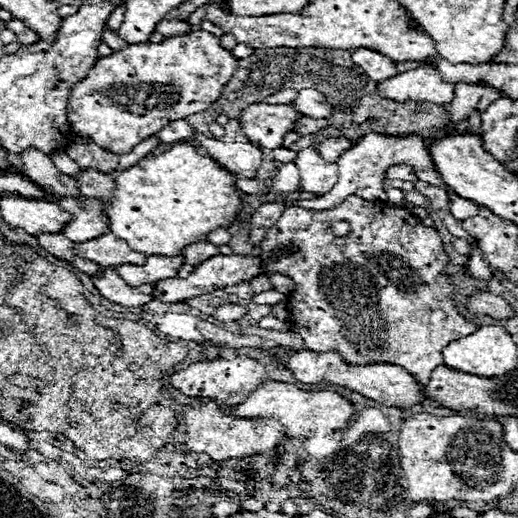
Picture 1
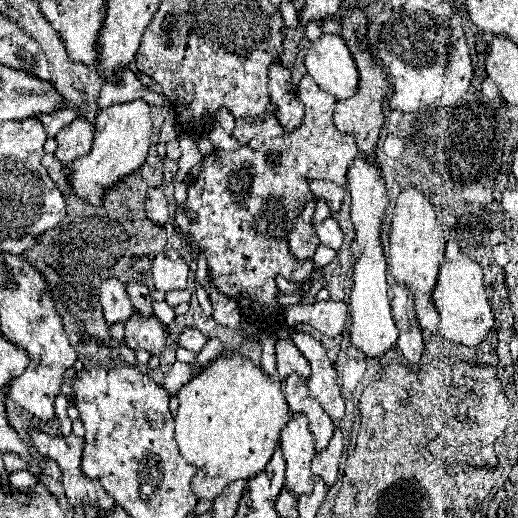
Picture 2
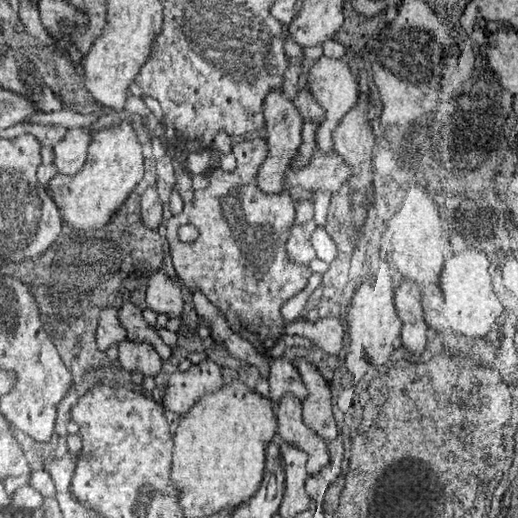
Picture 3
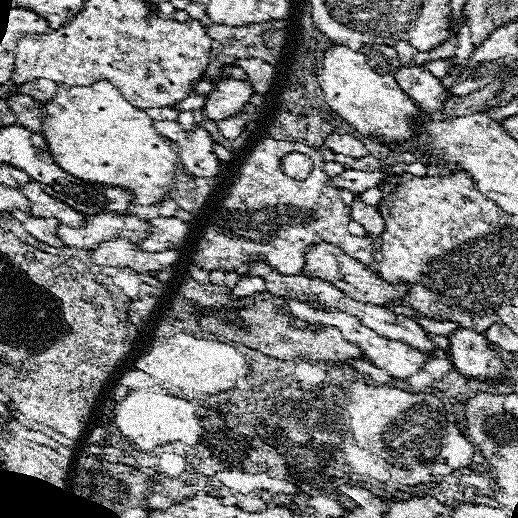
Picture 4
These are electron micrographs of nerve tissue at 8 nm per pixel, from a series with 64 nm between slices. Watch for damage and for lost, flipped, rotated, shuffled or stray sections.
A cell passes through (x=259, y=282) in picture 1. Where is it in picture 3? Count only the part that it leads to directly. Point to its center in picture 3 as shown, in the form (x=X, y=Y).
(x=298, y=246)

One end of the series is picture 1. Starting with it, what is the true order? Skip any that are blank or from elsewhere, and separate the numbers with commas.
1, 2, 3, 4

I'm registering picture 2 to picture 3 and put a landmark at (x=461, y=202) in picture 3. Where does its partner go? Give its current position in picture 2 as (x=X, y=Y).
(x=456, y=216)

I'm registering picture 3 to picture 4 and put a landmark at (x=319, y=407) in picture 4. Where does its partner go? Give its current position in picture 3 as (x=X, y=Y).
(x=410, y=146)

